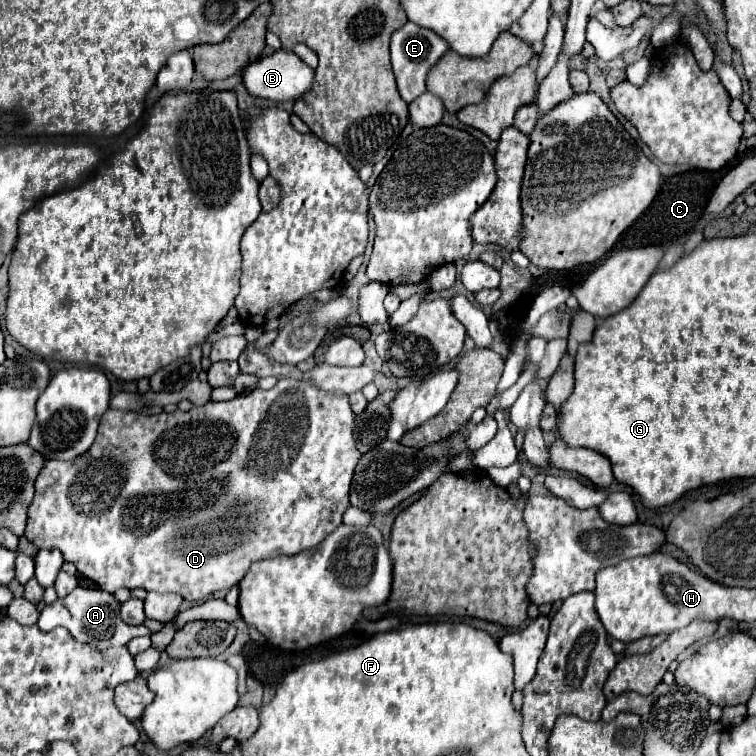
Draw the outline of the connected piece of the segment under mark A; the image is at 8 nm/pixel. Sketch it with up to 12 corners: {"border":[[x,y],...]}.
{"border":[[76,587],[46,605],[38,627],[64,627],[76,641],[108,649],[154,635],[120,619],[102,589]]}

